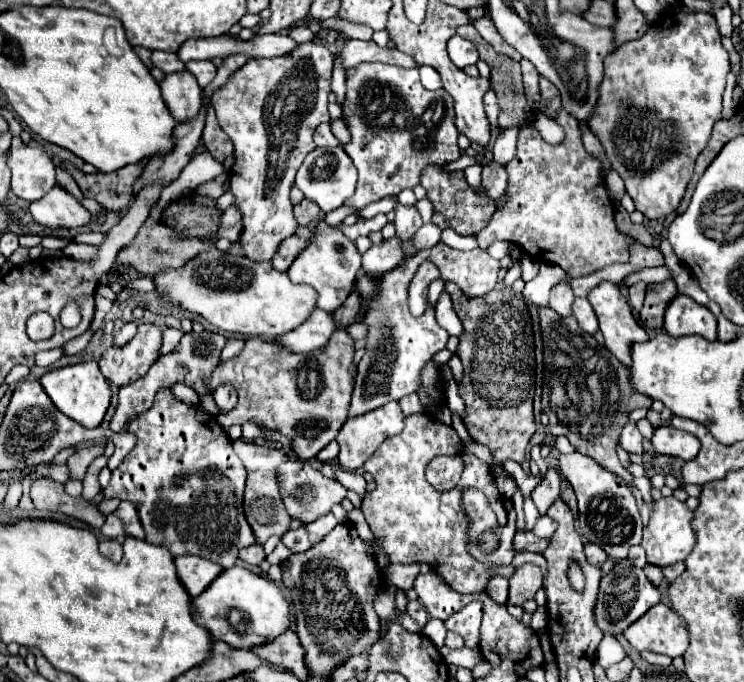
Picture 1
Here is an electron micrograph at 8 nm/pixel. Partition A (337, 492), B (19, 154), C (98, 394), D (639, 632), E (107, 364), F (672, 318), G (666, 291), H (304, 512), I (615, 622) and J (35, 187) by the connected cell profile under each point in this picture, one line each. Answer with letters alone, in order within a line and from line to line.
A H
B J
C
D
E
F
G
I

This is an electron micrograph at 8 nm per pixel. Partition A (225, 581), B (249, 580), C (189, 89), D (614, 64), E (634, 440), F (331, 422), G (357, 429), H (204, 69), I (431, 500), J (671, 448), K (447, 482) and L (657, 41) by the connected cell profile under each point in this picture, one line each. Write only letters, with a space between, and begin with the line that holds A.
A B
C
D L
E
F
G
H
I
J
K

